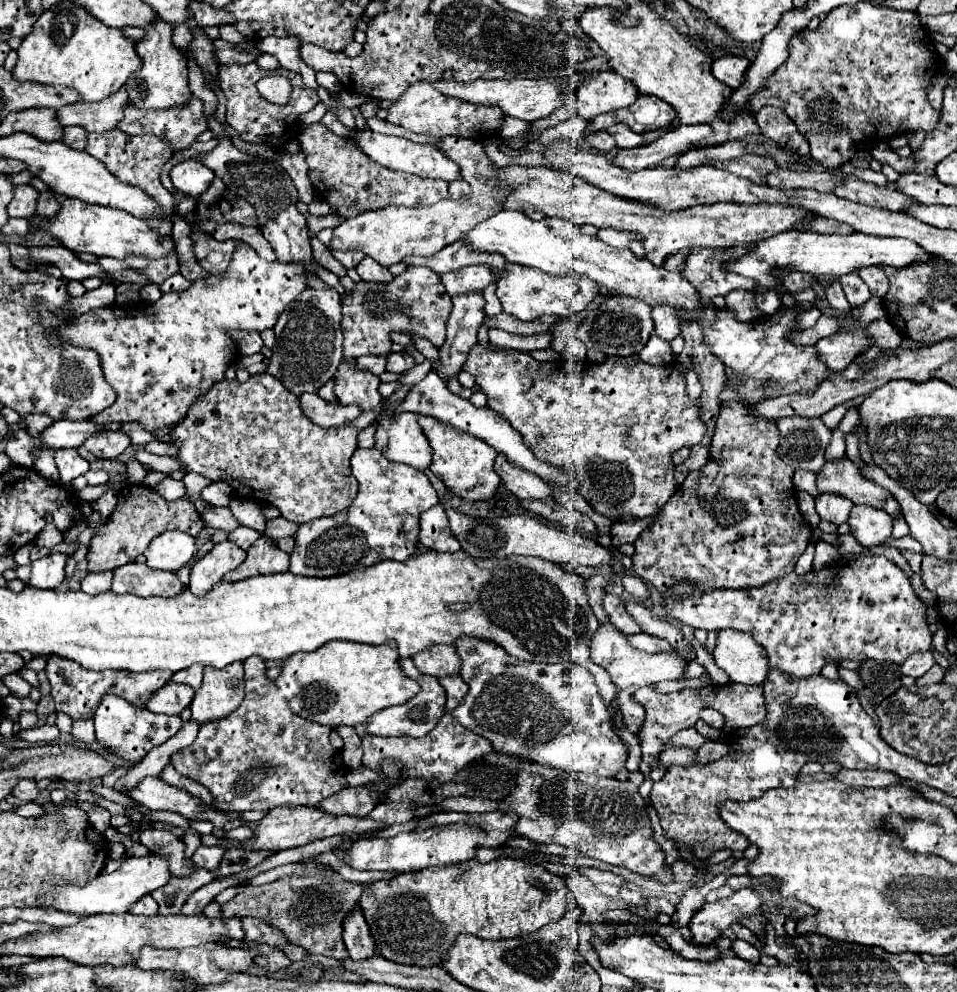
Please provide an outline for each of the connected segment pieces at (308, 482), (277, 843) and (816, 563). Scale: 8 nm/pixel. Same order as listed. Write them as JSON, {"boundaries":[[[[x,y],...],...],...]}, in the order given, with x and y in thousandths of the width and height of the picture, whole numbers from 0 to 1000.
{"boundaries":[[[[281,376],[262,378],[260,384],[256,384],[256,386],[250,386],[248,382],[246,382],[246,384],[233,382],[233,384],[227,386],[227,388],[231,388],[231,392],[223,390],[223,392],[220,392],[220,400],[237,400],[237,420],[233,420],[233,414],[229,414],[227,406],[225,406],[225,408],[220,406],[220,420],[214,420],[214,422],[210,422],[210,424],[204,422],[204,420],[202,420],[202,422],[200,422],[200,420],[193,420],[191,424],[183,426],[183,428],[179,430],[179,434],[177,434],[177,441],[181,443],[179,449],[185,453],[185,465],[191,467],[191,475],[193,475],[193,477],[204,475],[204,477],[212,479],[214,483],[218,483],[220,487],[229,487],[229,485],[231,485],[231,487],[237,487],[246,497],[252,497],[250,501],[254,501],[254,503],[269,503],[269,499],[271,499],[271,507],[275,507],[275,509],[287,509],[287,511],[294,515],[294,521],[298,521],[300,525],[306,525],[306,527],[321,527],[321,525],[327,525],[327,523],[333,523],[333,521],[340,521],[340,519],[350,519],[350,517],[358,515],[363,509],[367,509],[367,505],[369,505],[371,499],[373,499],[373,485],[371,485],[371,481],[367,479],[365,463],[367,463],[369,455],[373,453],[373,436],[375,436],[379,430],[388,428],[388,426],[394,422],[396,414],[394,414],[394,416],[392,416],[392,414],[388,414],[388,416],[377,416],[377,418],[367,426],[367,430],[344,430],[344,432],[340,432],[340,430],[329,428],[321,418],[317,418],[317,414],[315,414],[315,410],[312,410],[312,400],[306,400],[306,396],[302,396],[302,394],[294,388],[294,384],[289,384],[289,380],[285,380],[285,378],[281,378]]],[[[289,814],[283,816],[266,834],[264,842],[256,848],[248,848],[248,846],[237,846],[231,844],[233,852],[229,854],[237,854],[237,856],[256,856],[256,858],[296,858],[296,856],[308,856],[315,852],[321,852],[329,846],[340,846],[340,844],[348,844],[348,842],[365,842],[365,840],[381,840],[381,838],[392,838],[398,832],[394,832],[394,828],[390,826],[373,826],[373,824],[348,824],[342,822],[329,814]]],[[[860,544],[855,545],[852,549],[852,558],[848,574],[854,576],[861,574],[864,570],[864,567],[866,570],[867,567],[870,567],[873,565],[873,560],[875,566],[878,561],[875,552],[873,556],[873,551],[869,548]]]]}

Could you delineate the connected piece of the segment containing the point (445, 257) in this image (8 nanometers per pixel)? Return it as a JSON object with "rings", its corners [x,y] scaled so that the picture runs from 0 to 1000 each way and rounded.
{"rings":[[[484,243],[471,245],[465,251],[452,255],[452,259],[423,259],[425,267],[442,267],[452,271],[455,275],[465,273],[476,273],[485,268],[496,267],[497,265],[511,265],[513,269],[526,273],[528,271],[528,259],[519,255],[496,255],[484,247]]]}

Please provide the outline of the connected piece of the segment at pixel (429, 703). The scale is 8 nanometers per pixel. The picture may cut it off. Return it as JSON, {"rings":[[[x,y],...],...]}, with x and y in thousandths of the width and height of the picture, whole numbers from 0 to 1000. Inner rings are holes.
{"rings":[[[440,680],[438,684],[434,684],[440,693],[440,697],[429,703],[425,709],[415,711],[415,713],[404,713],[400,717],[394,717],[392,721],[388,721],[379,733],[383,739],[394,741],[394,743],[415,743],[415,741],[427,741],[427,743],[442,743],[446,741],[457,729],[459,725],[465,721],[465,697],[461,695],[461,691],[457,689],[455,682],[448,680]]]}

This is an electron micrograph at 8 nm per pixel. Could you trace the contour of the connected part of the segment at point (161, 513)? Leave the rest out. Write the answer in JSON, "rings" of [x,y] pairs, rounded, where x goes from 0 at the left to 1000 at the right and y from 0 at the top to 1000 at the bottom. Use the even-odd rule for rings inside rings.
{"rings":[[[133,489],[124,497],[124,507],[118,515],[118,519],[112,523],[110,533],[106,539],[97,541],[93,547],[93,557],[91,557],[91,578],[103,578],[103,576],[118,576],[131,568],[141,566],[164,541],[166,537],[175,533],[187,533],[193,535],[202,541],[208,539],[212,533],[212,527],[208,523],[208,517],[204,515],[202,507],[197,503],[185,503],[185,505],[172,505],[166,501],[166,497],[158,491],[141,491]]]}

